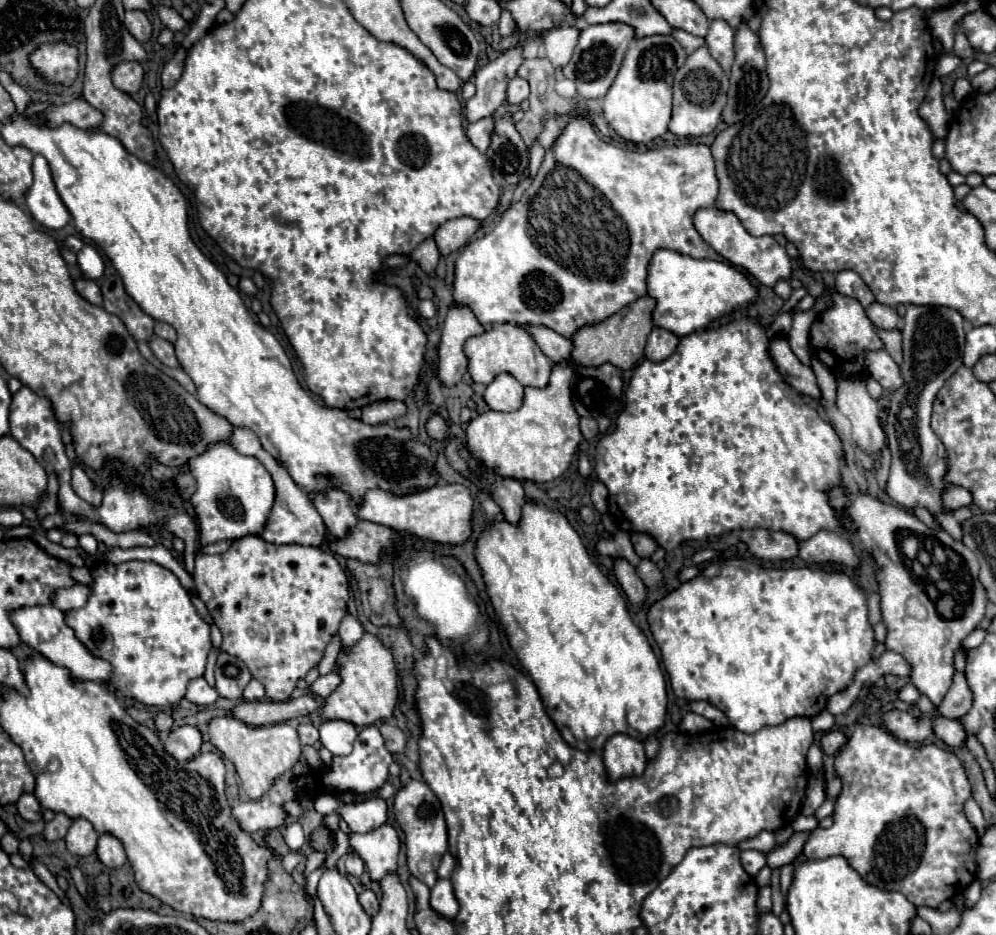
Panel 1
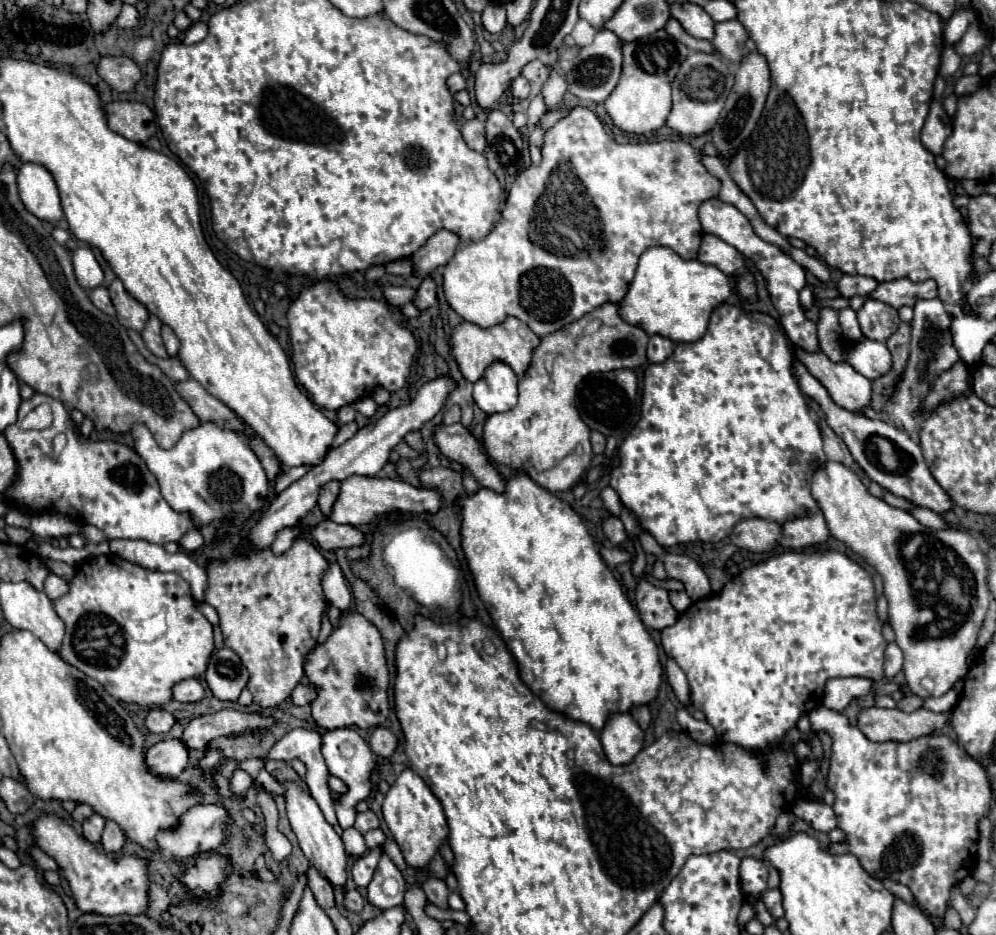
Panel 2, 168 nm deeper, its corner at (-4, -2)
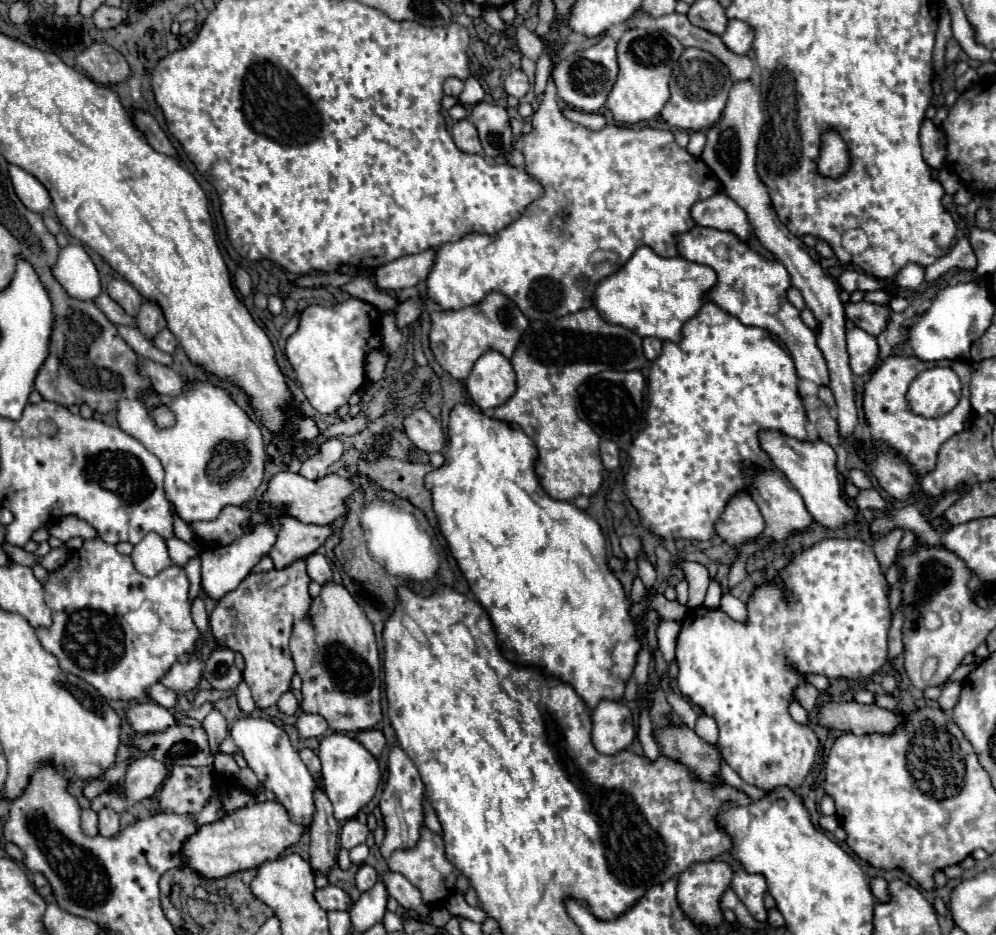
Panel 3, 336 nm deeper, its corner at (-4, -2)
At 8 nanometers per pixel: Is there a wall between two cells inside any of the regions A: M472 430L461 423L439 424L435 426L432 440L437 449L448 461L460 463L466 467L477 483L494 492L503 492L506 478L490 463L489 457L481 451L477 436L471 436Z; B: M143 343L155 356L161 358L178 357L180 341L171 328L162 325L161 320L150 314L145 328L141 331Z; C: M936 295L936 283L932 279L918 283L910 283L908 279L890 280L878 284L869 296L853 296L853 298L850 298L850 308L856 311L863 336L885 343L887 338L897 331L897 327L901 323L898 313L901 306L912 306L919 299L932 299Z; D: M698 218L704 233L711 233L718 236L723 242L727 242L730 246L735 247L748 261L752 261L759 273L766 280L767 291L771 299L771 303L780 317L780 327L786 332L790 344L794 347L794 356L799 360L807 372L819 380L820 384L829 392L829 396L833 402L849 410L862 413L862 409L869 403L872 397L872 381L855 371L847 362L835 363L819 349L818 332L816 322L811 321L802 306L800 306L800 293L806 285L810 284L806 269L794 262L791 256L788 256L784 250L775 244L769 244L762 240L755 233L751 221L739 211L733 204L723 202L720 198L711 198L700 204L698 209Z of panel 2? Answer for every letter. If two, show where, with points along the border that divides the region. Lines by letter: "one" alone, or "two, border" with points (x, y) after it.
A: one
B: two, border (162, 325), (160, 336), (168, 356)
C: two, border (897, 309), (879, 299), (868, 298), (855, 310)
D: two, border (793, 346), (798, 345), (808, 351), (819, 351)

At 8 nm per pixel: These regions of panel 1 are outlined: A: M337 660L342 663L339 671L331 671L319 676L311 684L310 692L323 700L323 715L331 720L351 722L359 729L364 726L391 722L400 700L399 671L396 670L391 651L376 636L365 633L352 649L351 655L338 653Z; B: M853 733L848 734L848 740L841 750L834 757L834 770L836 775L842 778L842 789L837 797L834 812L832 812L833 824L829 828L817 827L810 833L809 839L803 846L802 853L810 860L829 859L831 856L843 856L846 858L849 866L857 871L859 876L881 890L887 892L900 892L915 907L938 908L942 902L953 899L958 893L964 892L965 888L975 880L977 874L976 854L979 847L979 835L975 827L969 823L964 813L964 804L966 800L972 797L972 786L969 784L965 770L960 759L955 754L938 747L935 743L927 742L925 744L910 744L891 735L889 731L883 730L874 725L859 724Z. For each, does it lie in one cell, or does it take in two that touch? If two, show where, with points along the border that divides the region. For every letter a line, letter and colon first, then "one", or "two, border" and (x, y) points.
A: two, border (338, 671), (337, 673), (341, 678), (339, 685), (323, 700)
B: one

